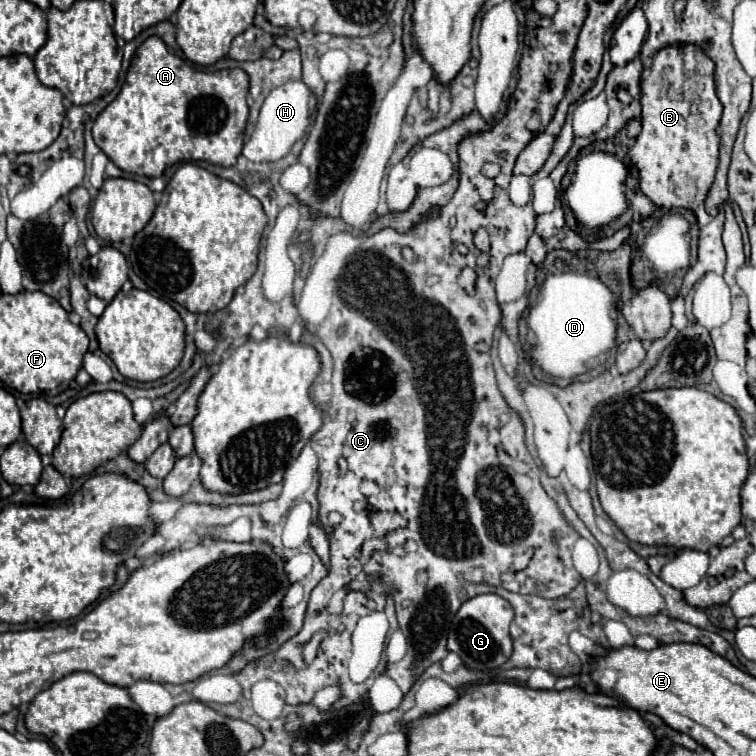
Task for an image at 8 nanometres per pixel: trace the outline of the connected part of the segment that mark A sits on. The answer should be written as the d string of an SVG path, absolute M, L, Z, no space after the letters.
M150 36L136 50L120 94L98 114L92 136L118 168L136 176L162 176L166 166L190 160L234 166L244 144L246 94L244 70L196 70L172 54L158 36Z

